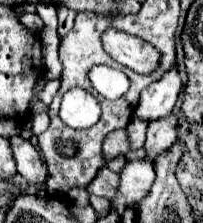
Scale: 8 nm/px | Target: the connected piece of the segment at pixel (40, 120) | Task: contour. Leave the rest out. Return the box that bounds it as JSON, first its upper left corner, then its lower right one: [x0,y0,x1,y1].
[32,112,50,136]

